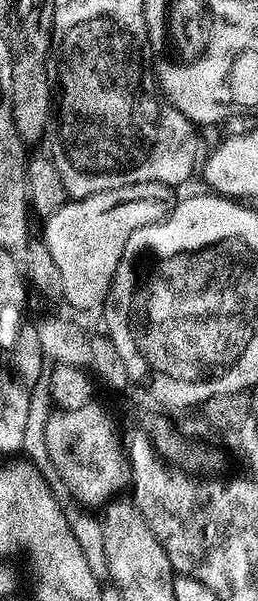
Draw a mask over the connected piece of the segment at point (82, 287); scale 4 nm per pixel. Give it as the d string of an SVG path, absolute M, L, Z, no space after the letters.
M165 183L125 185L105 193L93 193L84 199L71 199L46 216L42 242L61 273L66 305L79 311L91 311L106 304L121 253L125 253L125 241L129 241L137 229L155 223L171 212L171 191Z

